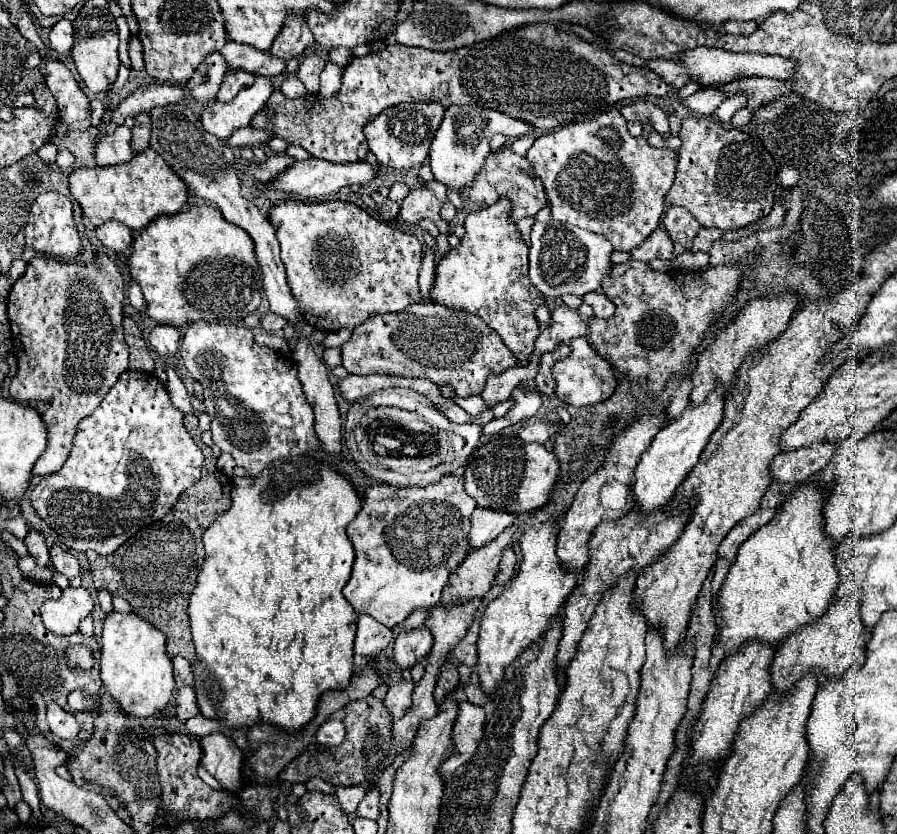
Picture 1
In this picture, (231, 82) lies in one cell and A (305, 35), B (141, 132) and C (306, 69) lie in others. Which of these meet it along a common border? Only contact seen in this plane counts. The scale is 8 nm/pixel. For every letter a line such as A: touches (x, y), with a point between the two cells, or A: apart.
A: apart
B: apart
C: apart

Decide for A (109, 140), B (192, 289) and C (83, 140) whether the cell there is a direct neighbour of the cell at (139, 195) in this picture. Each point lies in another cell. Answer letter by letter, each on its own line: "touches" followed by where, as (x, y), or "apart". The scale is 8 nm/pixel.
A: touches (116, 163)
B: touches (159, 214)
C: touches (81, 167)

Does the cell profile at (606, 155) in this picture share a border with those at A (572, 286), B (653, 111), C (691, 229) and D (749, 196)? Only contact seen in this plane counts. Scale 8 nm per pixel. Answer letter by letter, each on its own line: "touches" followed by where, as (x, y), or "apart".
A: touches (588, 230)
B: touches (622, 115)
C: touches (664, 213)
D: touches (674, 178)

